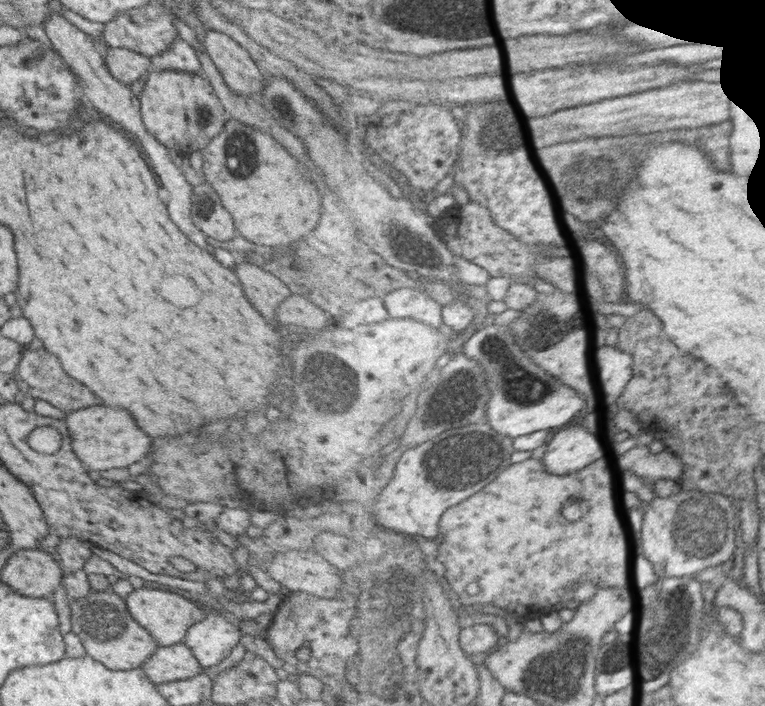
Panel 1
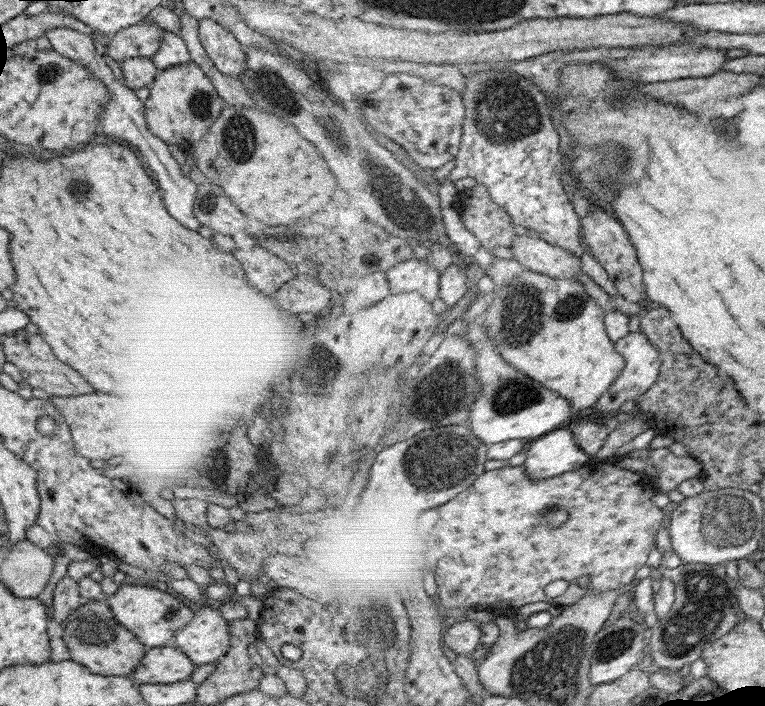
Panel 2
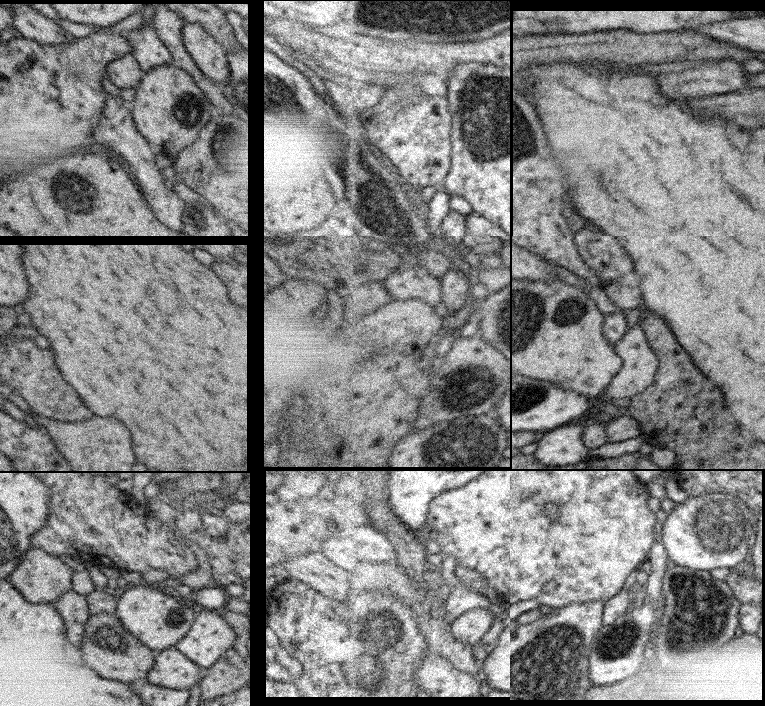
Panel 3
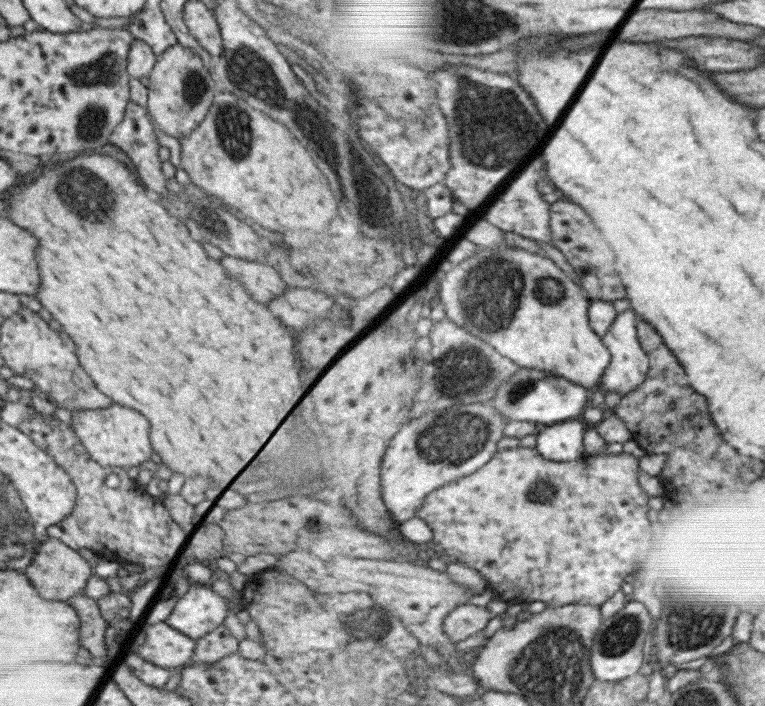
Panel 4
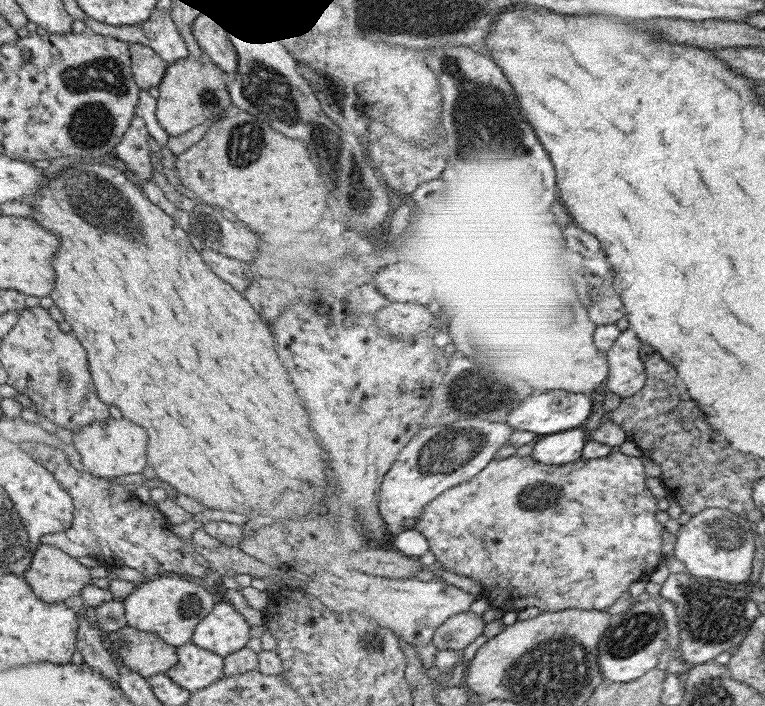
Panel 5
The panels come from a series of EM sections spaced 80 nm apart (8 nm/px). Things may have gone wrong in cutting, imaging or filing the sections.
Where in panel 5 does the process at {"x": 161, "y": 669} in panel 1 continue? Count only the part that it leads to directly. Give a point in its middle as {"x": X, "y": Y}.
{"x": 195, "y": 669}

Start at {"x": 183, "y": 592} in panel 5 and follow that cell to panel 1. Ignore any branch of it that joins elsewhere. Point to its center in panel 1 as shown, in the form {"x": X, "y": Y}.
{"x": 164, "y": 614}

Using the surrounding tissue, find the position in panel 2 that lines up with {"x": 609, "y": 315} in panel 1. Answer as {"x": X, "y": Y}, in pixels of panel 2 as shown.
{"x": 633, "y": 307}

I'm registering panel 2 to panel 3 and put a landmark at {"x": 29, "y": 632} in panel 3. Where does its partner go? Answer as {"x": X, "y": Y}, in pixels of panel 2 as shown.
{"x": 20, "y": 626}

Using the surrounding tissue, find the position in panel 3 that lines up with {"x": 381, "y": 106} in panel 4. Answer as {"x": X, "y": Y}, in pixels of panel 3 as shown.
{"x": 393, "y": 111}

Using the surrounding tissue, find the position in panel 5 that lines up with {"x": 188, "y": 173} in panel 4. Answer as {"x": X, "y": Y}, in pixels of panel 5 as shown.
{"x": 189, "y": 178}

